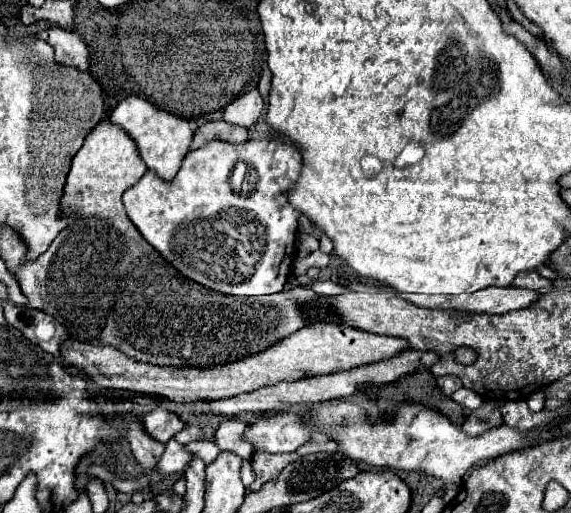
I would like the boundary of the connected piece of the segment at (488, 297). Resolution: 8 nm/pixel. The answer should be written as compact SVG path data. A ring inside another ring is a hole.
M487 287L475 293L451 295L451 297L437 297L437 295L405 295L409 303L425 309L451 309L463 313L507 313L515 309L529 307L539 293L519 287Z

